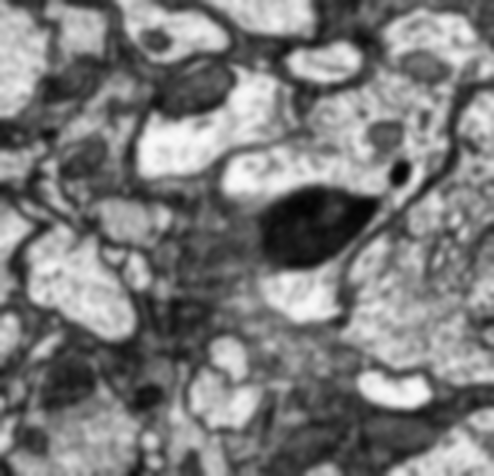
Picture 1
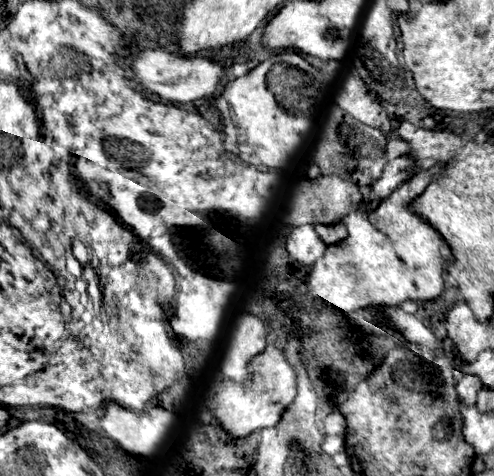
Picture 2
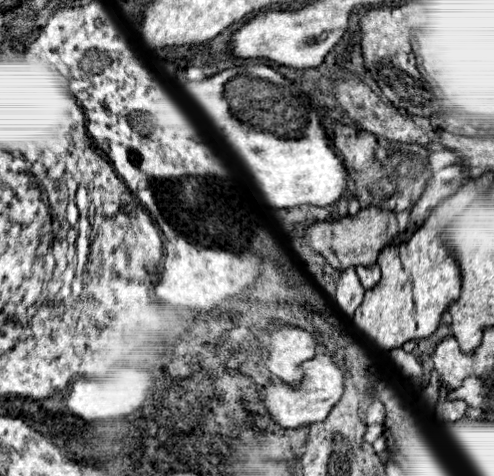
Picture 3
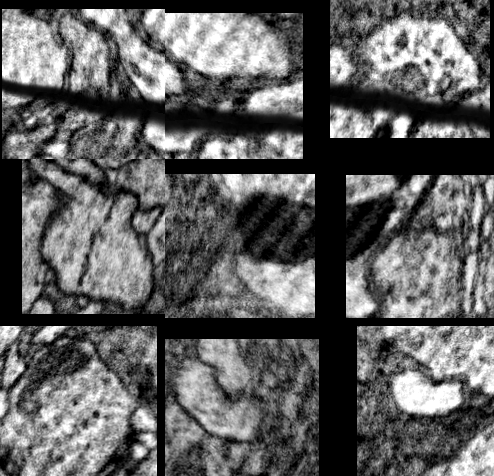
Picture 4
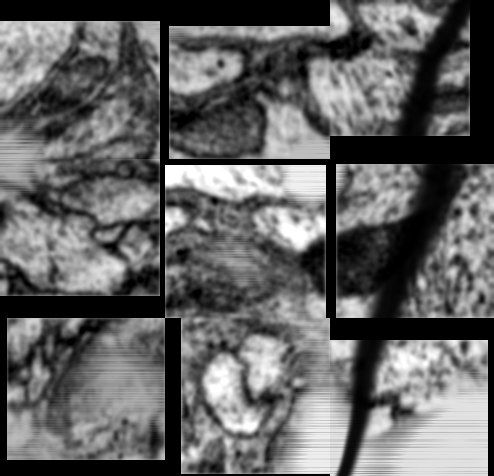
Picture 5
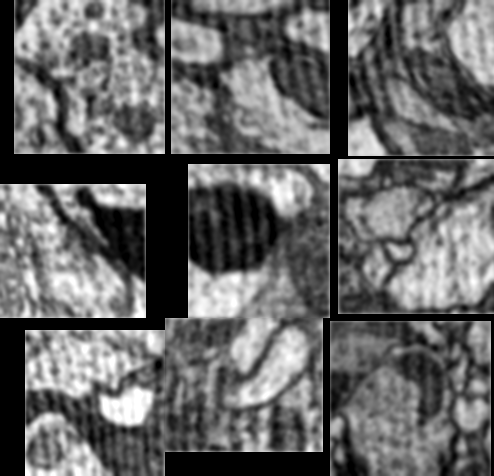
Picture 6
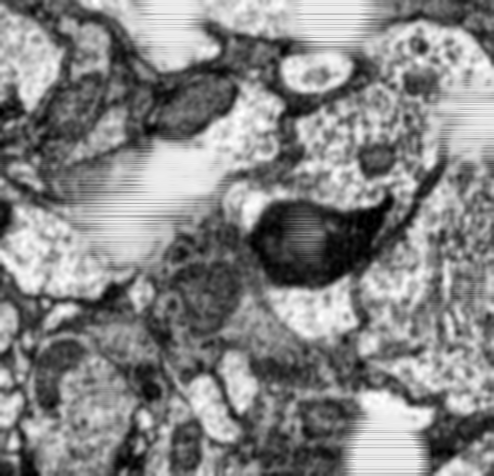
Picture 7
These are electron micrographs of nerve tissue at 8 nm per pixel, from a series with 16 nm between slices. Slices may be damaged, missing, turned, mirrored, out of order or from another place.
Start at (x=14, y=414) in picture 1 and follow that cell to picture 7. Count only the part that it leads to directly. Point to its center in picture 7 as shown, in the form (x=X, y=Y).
(x=2, y=410)

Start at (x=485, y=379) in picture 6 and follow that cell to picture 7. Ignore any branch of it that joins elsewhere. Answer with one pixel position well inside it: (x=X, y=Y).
(x=0, y=376)

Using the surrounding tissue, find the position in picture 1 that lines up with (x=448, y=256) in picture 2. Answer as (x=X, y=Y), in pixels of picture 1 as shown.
(x=15, y=267)

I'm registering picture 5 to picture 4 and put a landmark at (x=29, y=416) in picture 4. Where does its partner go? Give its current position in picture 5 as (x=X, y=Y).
(x=61, y=435)

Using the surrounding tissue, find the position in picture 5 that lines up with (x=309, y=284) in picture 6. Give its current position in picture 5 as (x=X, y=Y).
(x=238, y=294)

